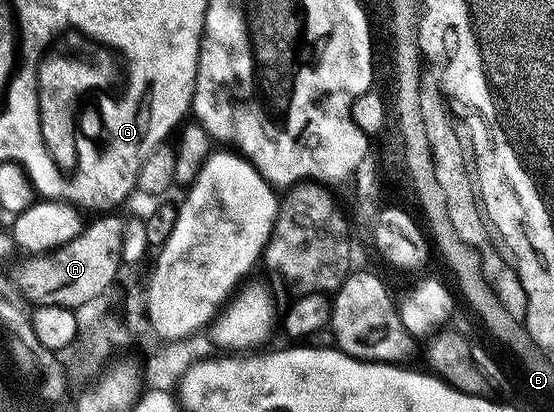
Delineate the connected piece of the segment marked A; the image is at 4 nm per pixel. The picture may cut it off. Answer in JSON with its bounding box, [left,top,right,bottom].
[16,213,125,311]

